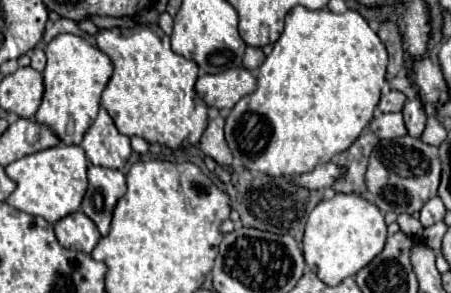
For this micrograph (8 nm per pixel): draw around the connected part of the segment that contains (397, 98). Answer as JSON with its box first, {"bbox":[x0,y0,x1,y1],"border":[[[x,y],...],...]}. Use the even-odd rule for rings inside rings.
{"bbox":[379,90,405,112],"border":[[[391,90],[387,96],[381,98],[379,102],[379,112],[401,112],[403,110],[403,104],[405,104],[405,94],[399,92],[399,90]]]}

